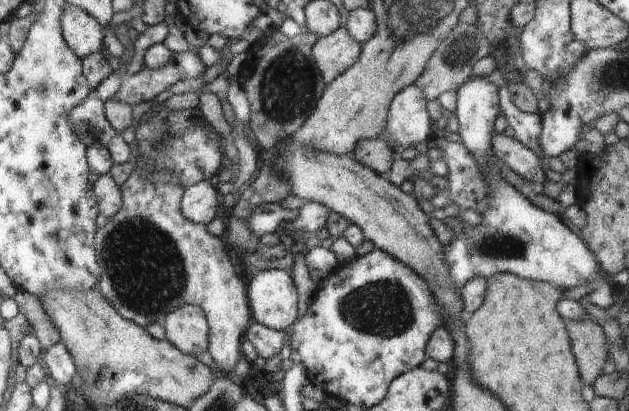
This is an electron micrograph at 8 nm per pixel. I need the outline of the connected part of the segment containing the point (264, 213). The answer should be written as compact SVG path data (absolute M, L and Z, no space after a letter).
M279 203L259 204L255 212L251 212L251 220L247 220L247 224L255 236L262 237L273 232L280 233L277 228L284 224L291 225L297 216L299 210L285 209Z

